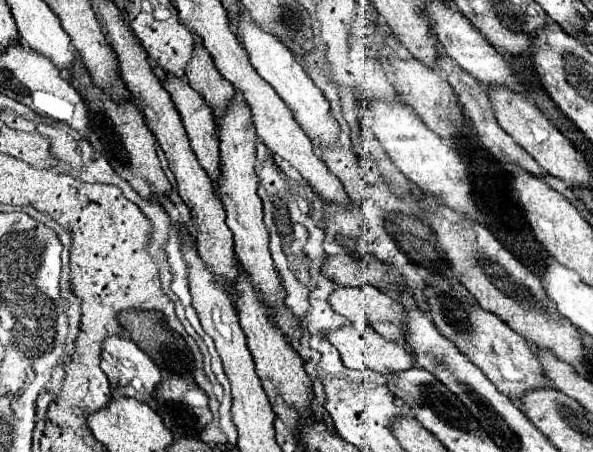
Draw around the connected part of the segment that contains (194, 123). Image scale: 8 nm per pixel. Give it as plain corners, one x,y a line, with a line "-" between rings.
167,74
163,88
171,94
171,100
175,104
175,108
181,114
183,126
187,130
191,148
201,164
201,168
207,172
207,176
213,180
213,184
217,186
217,172
221,172
221,150
219,150
219,138
217,138
217,122
213,118
213,110
209,108
209,104
205,104
205,100
201,100
201,94
197,94
185,80
175,78
173,74

